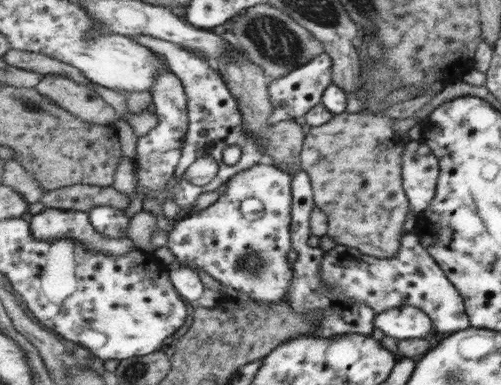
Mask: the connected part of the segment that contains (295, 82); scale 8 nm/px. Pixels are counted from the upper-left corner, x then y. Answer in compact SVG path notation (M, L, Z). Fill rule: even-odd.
M328 54L318 55L312 61L307 62L302 68L289 72L288 75L278 80L269 82L270 98L273 101L273 117L269 119L270 124L286 120L295 120L308 115L310 109L322 101L326 87L333 80L333 58Z

